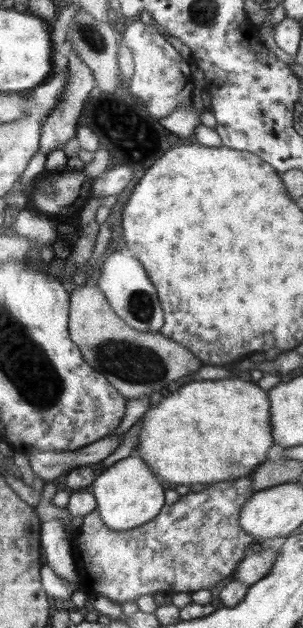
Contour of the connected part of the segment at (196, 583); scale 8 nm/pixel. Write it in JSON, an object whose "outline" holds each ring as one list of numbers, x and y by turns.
{"outline":[[245,476,235,482,217,482,205,485,203,492,191,492,180,495,174,504,163,505,159,514,143,526,131,530,110,530,100,519,99,513,91,511,86,514,83,524,71,536,74,556,79,564,81,579,79,587,87,594,105,596,122,605,124,602,136,602,140,596,153,595,155,592,188,592,211,589,231,578,238,562,248,553,251,544,265,545,241,530,239,523,242,506,253,496,252,476]]}

